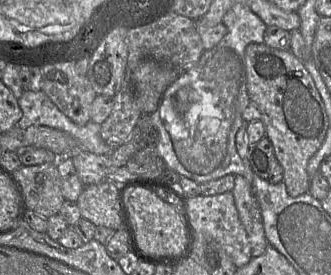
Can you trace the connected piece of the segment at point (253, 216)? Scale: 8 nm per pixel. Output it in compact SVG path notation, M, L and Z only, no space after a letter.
M235 175L235 185L232 190L235 205L251 246L253 257L261 256L267 246L263 219L259 203L253 192L252 185L242 175Z

